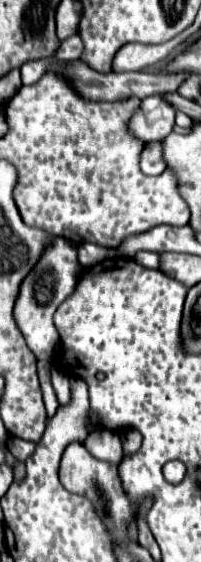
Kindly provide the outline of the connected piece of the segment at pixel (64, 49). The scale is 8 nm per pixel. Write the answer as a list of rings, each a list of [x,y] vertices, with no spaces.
[[[72,35],[72,37],[68,37],[68,39],[64,39],[60,43],[60,49],[58,49],[54,59],[58,59],[58,61],[74,61],[74,59],[80,59],[80,55],[82,55],[80,37]]]

